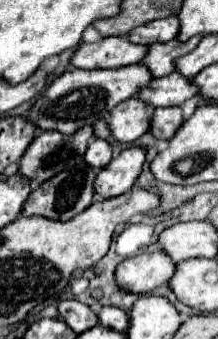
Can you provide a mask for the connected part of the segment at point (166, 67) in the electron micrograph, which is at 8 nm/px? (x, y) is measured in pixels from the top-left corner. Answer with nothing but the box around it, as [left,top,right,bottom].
[143,36,201,78]

